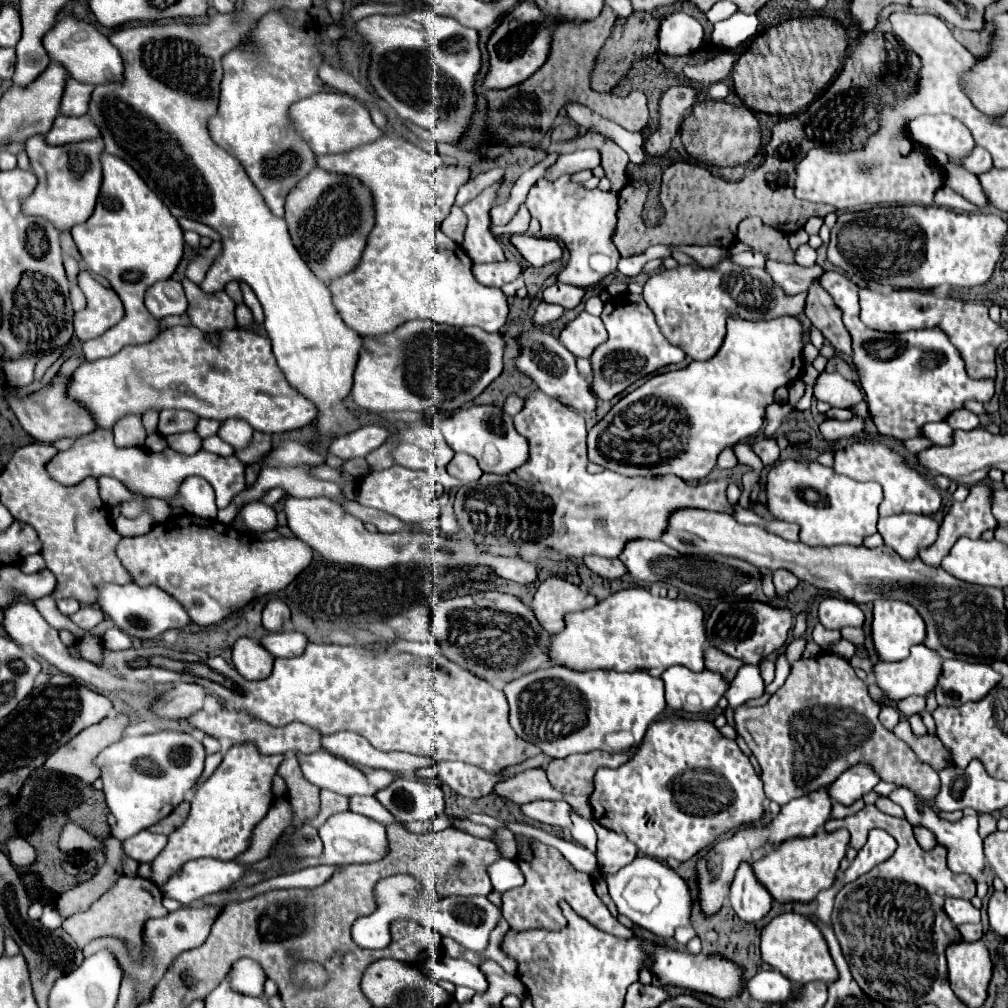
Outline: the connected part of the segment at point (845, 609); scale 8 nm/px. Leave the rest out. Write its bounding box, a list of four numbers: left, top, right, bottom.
[820,596,864,628]

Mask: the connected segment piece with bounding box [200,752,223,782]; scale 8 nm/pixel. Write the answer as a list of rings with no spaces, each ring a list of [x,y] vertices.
[[[218,752],[216,754],[208,755],[205,760],[204,770],[200,776],[200,782],[209,778],[216,768],[220,765],[223,754]]]

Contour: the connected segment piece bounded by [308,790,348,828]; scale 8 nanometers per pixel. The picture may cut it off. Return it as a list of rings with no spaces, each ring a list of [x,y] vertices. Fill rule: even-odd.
[[[322,790],[320,792],[320,812],[318,816],[310,818],[308,824],[312,824],[314,828],[320,828],[332,814],[344,812],[344,810],[348,810],[348,796],[336,794],[332,790]]]

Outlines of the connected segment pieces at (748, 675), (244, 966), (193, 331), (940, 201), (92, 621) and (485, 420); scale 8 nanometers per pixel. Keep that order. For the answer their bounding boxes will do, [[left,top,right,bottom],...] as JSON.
[[724,664,764,728],[230,958,266,996],[68,326,316,434],[936,188,978,212],[70,606,106,630],[428,404,528,472]]

